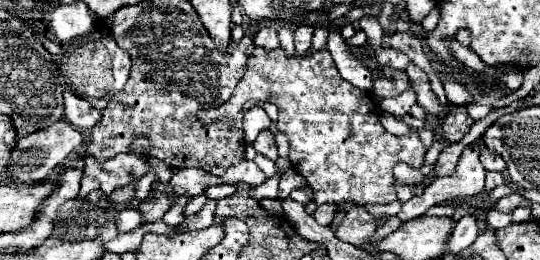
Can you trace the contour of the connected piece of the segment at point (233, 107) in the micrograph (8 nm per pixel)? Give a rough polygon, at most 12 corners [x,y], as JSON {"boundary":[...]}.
{"boundary":[[255,47],[203,123],[271,101],[317,203],[391,203],[425,163],[329,51]]}

